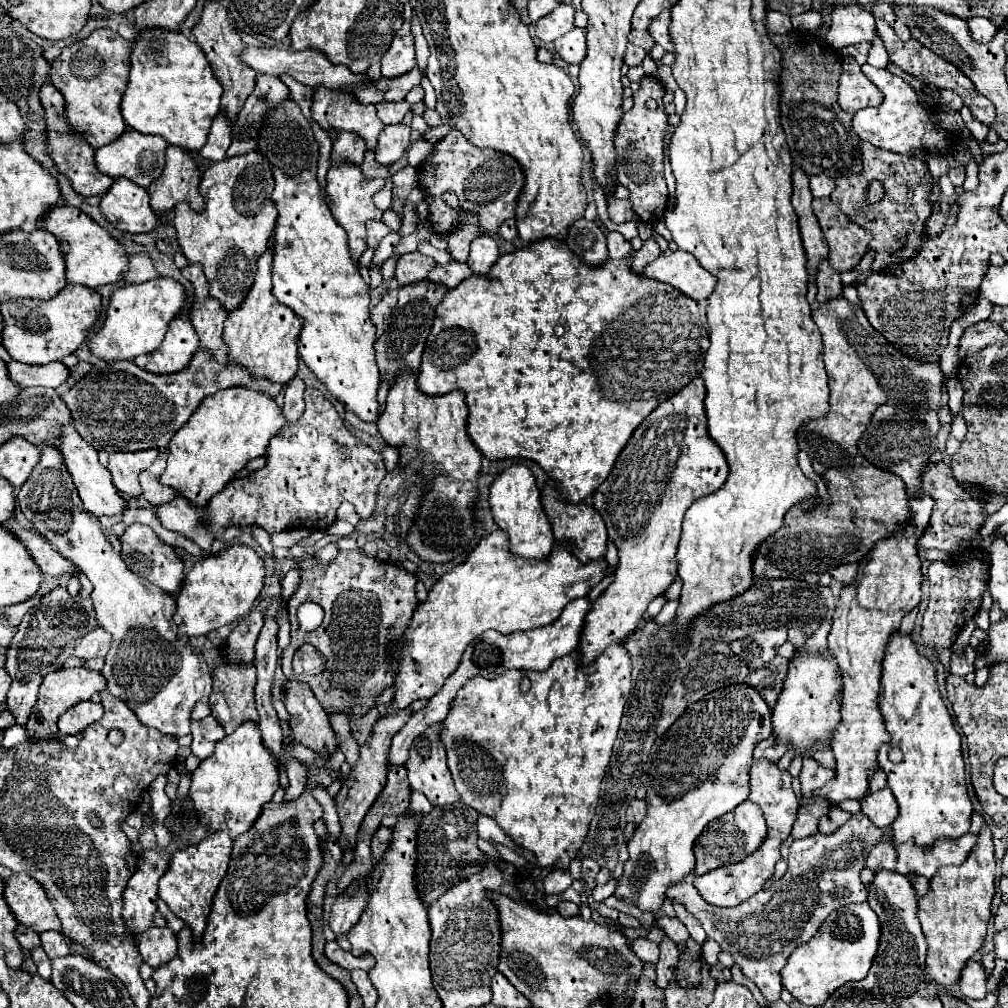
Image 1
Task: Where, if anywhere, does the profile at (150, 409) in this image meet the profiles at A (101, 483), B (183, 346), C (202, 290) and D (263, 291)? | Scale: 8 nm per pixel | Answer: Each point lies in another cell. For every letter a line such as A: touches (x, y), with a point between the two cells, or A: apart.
A: touches (84, 438)
B: touches (169, 373)
C: touches (213, 356)
D: touches (244, 366)

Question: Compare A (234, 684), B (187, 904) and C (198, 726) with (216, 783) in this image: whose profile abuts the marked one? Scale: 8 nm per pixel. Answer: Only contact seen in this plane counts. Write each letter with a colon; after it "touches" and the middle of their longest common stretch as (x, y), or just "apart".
A: touches (241, 724)
B: touches (223, 830)
C: touches (214, 747)

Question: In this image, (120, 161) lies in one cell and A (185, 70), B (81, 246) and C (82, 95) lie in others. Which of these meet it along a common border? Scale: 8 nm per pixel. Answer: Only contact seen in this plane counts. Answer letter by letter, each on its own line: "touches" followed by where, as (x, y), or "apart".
A: touches (149, 134)
B: apart
C: touches (112, 140)

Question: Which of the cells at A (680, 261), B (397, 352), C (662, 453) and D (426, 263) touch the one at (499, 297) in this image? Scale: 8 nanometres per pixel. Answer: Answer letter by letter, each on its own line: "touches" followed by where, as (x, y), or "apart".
A: touches (671, 286)
B: touches (429, 331)
C: touches (638, 426)
D: apart

